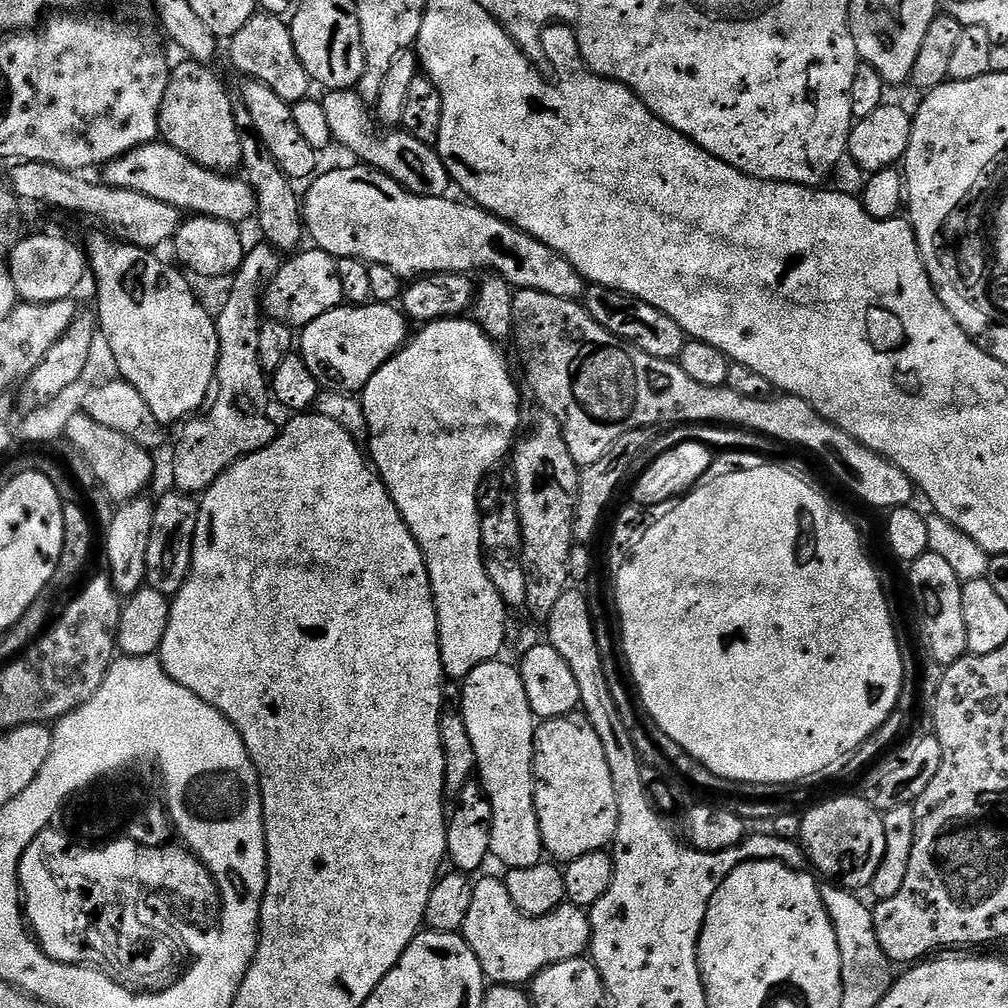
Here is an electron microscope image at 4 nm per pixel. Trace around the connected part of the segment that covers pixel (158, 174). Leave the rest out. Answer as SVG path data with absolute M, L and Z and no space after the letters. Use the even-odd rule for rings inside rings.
M163 142L139 144L134 150L103 165L103 172L102 180L108 187L134 190L146 194L146 198L158 198L158 202L166 202L184 214L209 216L237 226L243 225L243 220L251 221L256 215L256 199L243 178L198 166L186 158L186 154Z

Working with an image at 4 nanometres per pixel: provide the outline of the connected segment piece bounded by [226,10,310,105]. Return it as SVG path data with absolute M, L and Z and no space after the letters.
M263 10L257 11L256 15L250 18L250 22L246 22L246 26L242 26L242 30L238 30L238 34L234 34L231 40L227 41L226 48L229 62L244 78L270 86L270 90L274 90L278 98L290 105L309 99L308 71L306 66L302 66L302 58L298 58L298 50L294 50L291 27L281 17Z

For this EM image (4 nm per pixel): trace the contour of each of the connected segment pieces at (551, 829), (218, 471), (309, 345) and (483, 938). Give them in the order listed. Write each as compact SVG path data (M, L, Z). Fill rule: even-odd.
M573 714L546 720L537 727L532 772L536 776L538 830L542 834L544 851L553 861L577 860L582 858L582 854L598 852L611 845L618 826L618 802L614 798L614 782L610 779L610 766L606 766L602 742L598 739L598 734L594 734L594 726L590 726L584 715Z
M267 242L259 243L245 251L242 266L233 273L228 296L215 317L219 354L214 404L179 429L180 441L172 456L172 480L176 483L173 485L185 494L204 493L230 465L252 452L262 450L278 435L277 425L272 425L268 414L270 394L265 382L266 374L258 362L257 350L263 292L268 281L280 269L282 258Z
M369 302L355 306L341 306L322 314L322 318L314 318L299 333L298 355L306 362L306 370L314 374L314 378L320 383L321 389L329 392L349 394L363 393L365 386L378 374L386 362L396 351L410 339L410 321L396 304L378 304Z
M481 875L472 885L470 911L462 929L464 941L474 950L484 971L485 981L493 985L527 985L546 966L584 956L592 943L588 912L575 904L563 903L545 916L523 916L510 902L503 879Z

